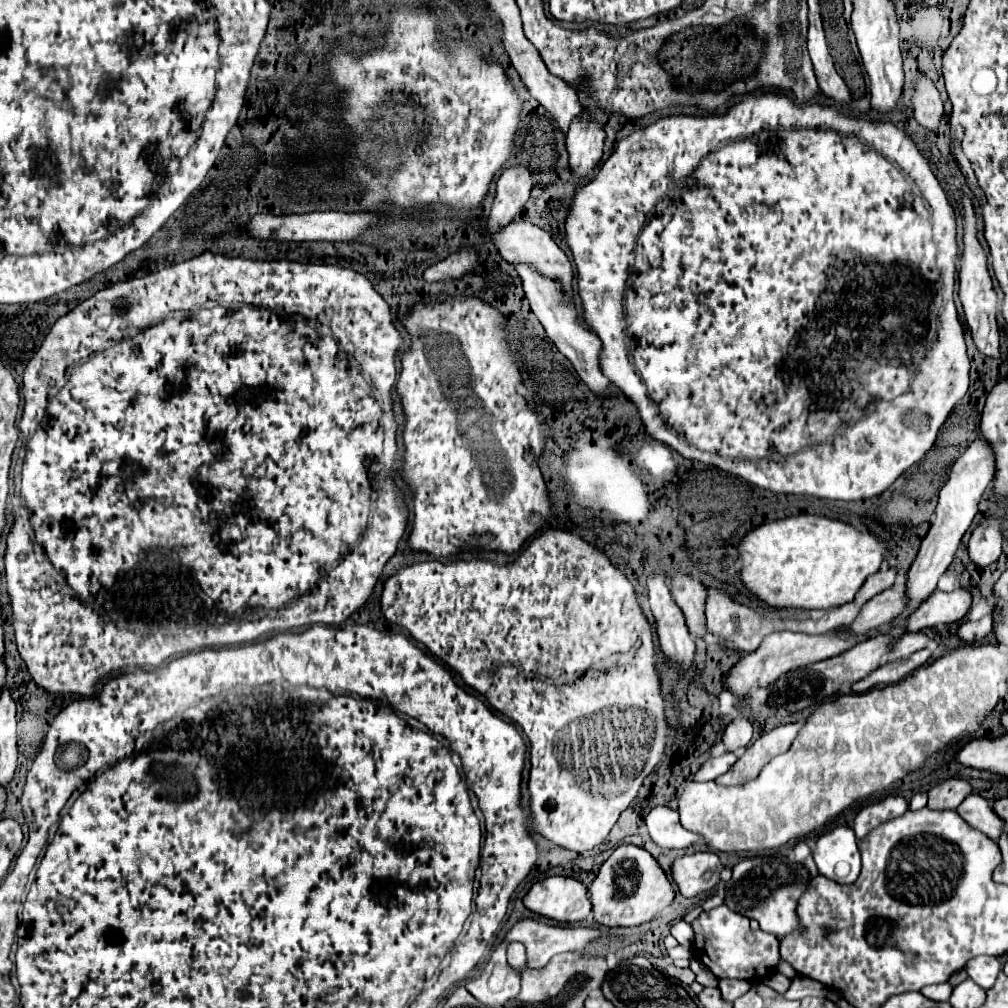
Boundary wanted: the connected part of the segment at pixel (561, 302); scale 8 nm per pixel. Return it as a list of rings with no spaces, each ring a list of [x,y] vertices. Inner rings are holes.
[[[514,265],[514,269],[518,271],[520,279],[522,279],[522,289],[526,293],[526,299],[530,301],[530,309],[532,313],[538,317],[538,321],[542,323],[542,327],[546,329],[548,337],[554,341],[554,345],[558,347],[560,353],[564,353],[576,373],[580,375],[580,379],[596,393],[604,393],[610,385],[610,381],[600,373],[600,339],[588,331],[576,317],[576,309],[574,303],[570,303],[570,299],[564,297],[564,289],[560,285],[560,281],[544,277],[542,273],[536,273],[536,269],[532,269],[532,265]]]

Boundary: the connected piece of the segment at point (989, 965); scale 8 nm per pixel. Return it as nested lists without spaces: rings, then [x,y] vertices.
[[[976,957],[968,961],[964,971],[976,985],[980,985],[982,989],[990,989],[998,977],[1000,963],[996,957]]]

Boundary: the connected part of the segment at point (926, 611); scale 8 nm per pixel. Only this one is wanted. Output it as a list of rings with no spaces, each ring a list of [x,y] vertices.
[[[954,589],[950,593],[934,591],[920,607],[918,611],[908,619],[910,631],[922,631],[924,627],[936,627],[942,623],[954,623],[960,621],[968,607],[970,607],[970,593],[966,589]]]

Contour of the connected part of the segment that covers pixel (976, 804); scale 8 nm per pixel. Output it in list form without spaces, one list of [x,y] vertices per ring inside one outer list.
[[[972,793],[968,795],[956,809],[956,813],[960,817],[964,817],[964,821],[968,821],[968,825],[972,825],[974,829],[982,831],[984,835],[992,837],[994,841],[1000,837],[1000,831],[1004,827],[1004,821],[1000,821],[1000,817],[992,811],[990,801],[986,801],[984,797]]]

